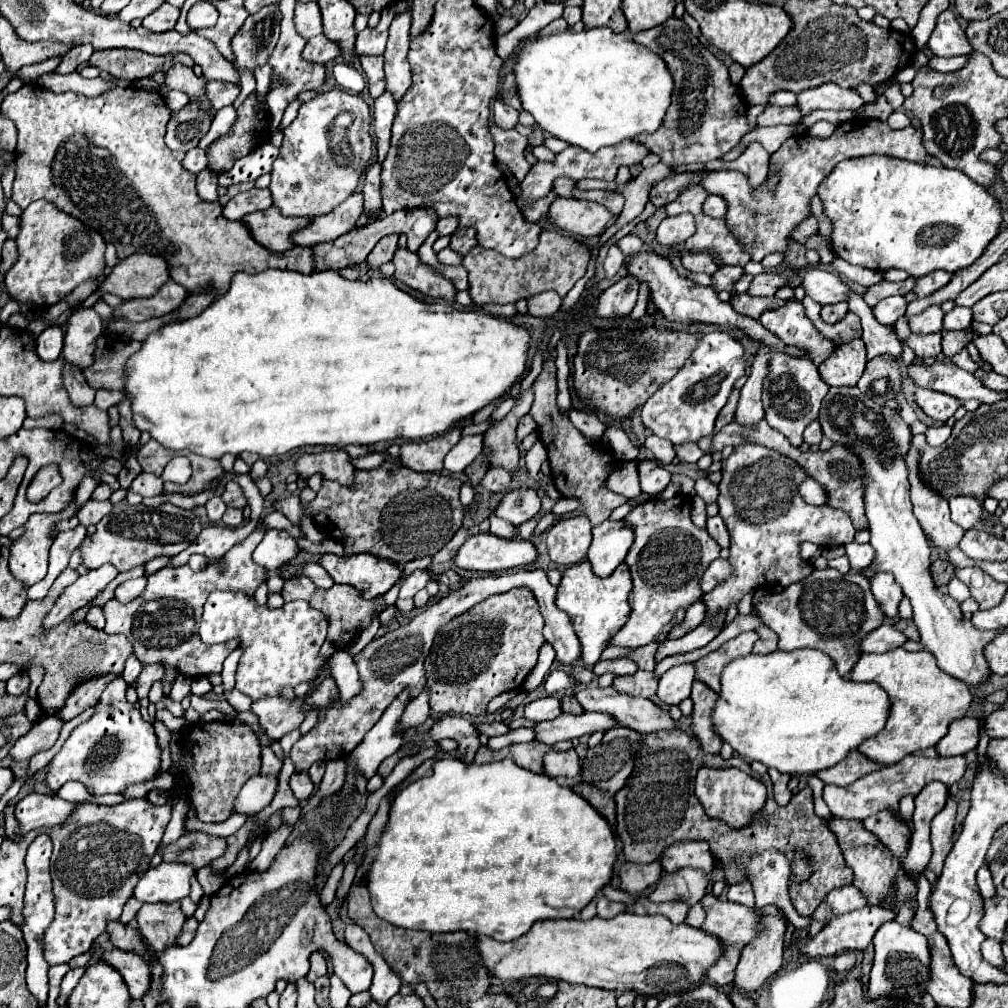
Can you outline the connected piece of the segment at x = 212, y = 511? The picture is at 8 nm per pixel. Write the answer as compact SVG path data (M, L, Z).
M218 495L212 497L212 499L206 503L206 515L208 515L210 521L218 521L218 519L222 519L224 511L226 511L226 503L224 503L222 497L218 497Z

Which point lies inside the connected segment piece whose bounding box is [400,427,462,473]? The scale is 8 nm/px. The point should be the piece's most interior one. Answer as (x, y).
(428, 456)

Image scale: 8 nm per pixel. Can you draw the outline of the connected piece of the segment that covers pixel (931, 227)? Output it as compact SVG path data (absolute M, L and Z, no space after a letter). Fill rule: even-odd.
M866 155L840 161L832 173L820 183L818 195L824 205L824 215L832 223L830 247L836 257L872 271L904 269L912 277L928 275L930 271L958 271L972 265L1002 229L1000 203L966 173L932 167L926 163L910 163L888 155Z

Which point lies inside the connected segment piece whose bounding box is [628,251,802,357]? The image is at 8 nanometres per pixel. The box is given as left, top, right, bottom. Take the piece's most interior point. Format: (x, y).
(679, 299)

